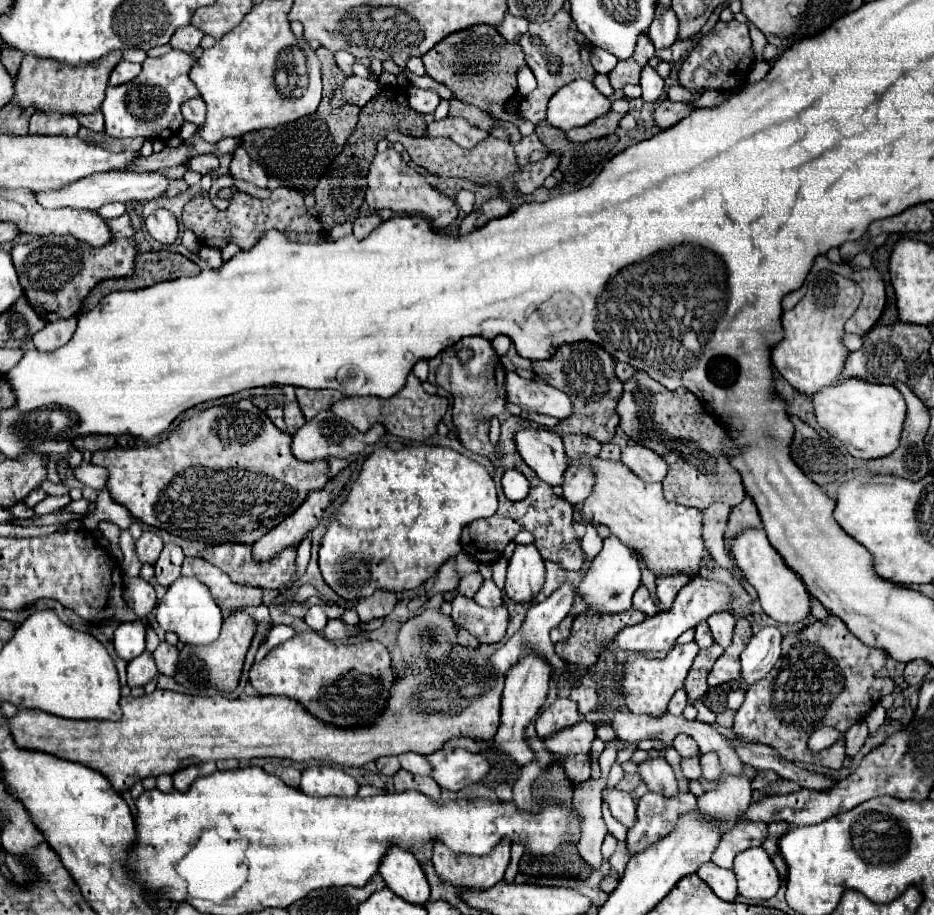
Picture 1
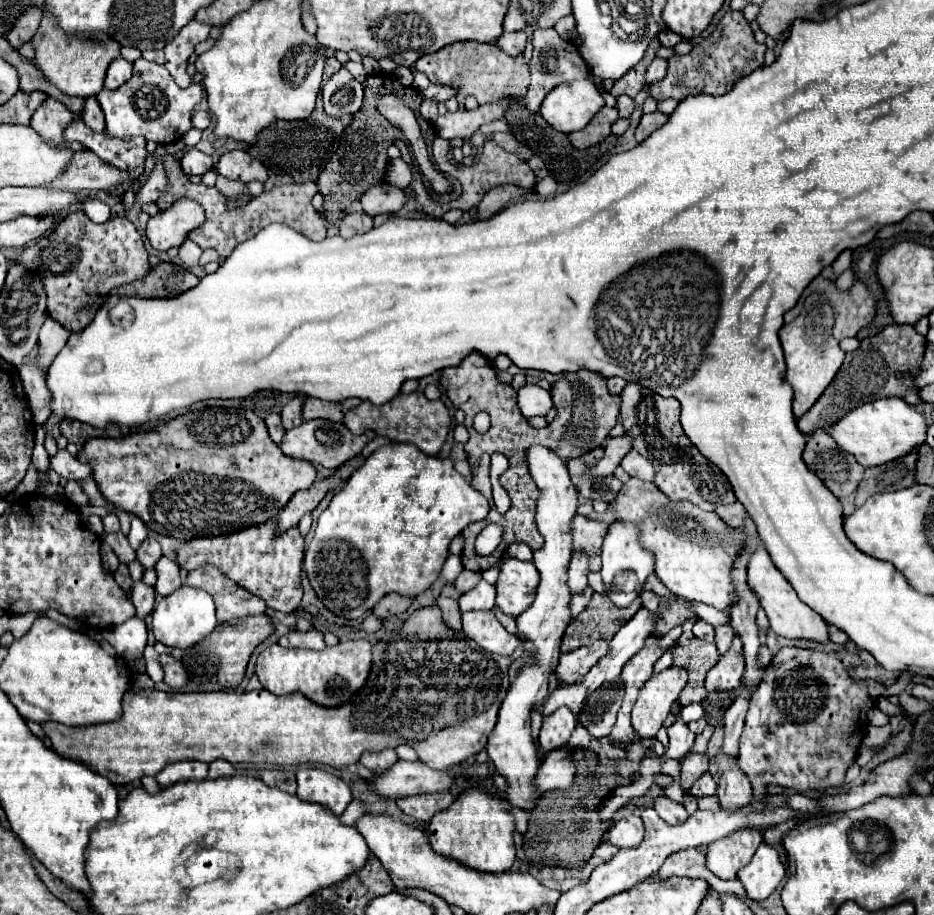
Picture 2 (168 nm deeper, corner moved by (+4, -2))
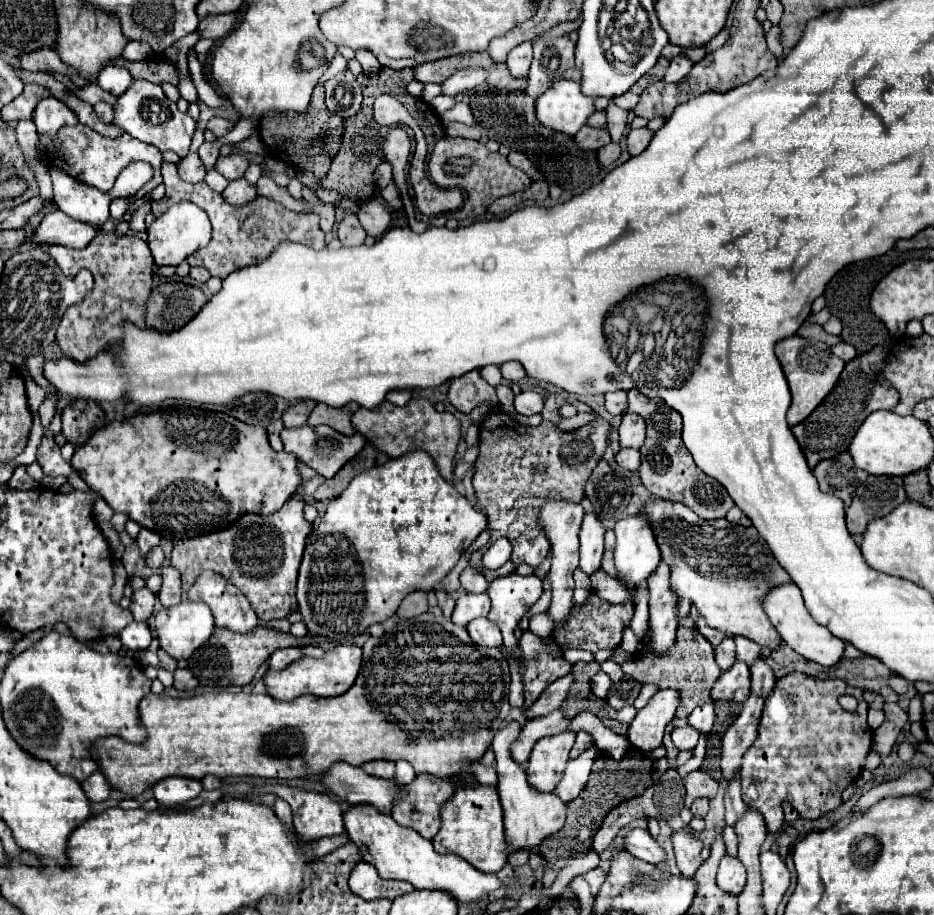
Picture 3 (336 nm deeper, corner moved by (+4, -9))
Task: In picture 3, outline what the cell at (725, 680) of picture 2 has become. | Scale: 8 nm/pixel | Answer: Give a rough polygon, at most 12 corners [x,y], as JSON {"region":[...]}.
{"region":[[740,659],[712,687],[712,699],[742,703],[750,671]]}

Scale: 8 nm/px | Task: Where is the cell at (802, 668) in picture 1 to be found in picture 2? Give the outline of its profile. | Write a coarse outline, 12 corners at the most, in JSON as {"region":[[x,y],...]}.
{"region":[[782,648],[750,698],[738,768],[844,782],[874,700],[842,652]]}

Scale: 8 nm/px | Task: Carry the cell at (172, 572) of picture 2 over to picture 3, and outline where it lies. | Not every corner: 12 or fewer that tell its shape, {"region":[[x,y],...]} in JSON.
{"region":[[162,567],[158,599],[164,607],[180,603],[180,573]]}

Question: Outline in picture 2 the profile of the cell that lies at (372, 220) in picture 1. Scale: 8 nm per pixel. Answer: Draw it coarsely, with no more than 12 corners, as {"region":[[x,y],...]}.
{"region":[[350,212],[340,222],[340,236],[352,238],[372,230],[372,218]]}

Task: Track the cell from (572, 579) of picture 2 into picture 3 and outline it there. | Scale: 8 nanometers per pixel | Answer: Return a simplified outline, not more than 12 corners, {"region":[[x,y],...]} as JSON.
{"region":[[588,513],[580,529],[580,569],[598,571],[604,527]]}

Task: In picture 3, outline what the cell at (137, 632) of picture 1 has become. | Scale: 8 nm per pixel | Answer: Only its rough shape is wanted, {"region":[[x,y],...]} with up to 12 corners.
{"region":[[132,621],[118,637],[132,653],[148,649],[148,625]]}

